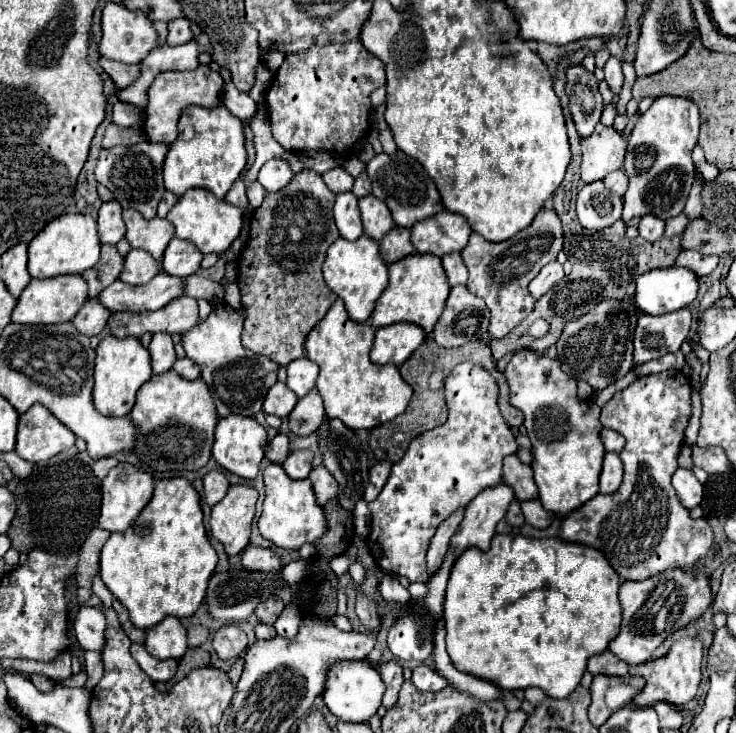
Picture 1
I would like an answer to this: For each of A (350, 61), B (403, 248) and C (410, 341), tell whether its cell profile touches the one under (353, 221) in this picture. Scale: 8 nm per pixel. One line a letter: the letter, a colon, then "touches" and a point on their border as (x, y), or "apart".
A: apart
B: apart
C: apart

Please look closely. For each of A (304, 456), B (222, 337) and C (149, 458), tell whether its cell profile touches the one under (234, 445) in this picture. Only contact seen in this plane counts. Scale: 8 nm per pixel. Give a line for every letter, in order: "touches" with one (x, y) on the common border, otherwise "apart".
A: apart
B: touches (236, 414)
C: touches (214, 437)

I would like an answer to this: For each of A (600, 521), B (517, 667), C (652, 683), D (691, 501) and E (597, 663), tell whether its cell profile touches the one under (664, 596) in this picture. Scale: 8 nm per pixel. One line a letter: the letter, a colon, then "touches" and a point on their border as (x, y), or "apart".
A: touches (658, 573)
B: touches (620, 614)
C: touches (639, 664)
D: apart
E: touches (618, 657)

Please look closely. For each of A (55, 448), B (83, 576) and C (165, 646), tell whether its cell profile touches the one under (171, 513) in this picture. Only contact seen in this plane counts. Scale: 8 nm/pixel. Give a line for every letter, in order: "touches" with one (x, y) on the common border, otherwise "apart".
A: apart
B: touches (100, 554)
C: touches (163, 620)

